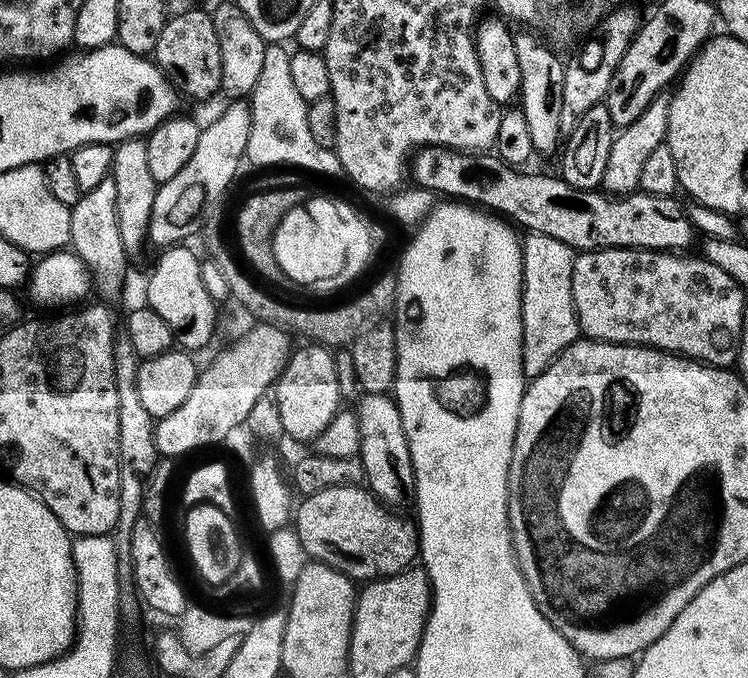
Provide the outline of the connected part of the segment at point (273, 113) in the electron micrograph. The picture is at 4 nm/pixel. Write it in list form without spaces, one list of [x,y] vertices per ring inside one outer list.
[[[272,42],[264,49],[262,58],[262,74],[258,74],[258,82],[250,97],[252,121],[250,122],[247,163],[257,164],[260,170],[268,170],[271,164],[276,166],[295,166],[313,168],[316,172],[336,172],[338,165],[336,153],[332,148],[323,148],[314,142],[310,134],[310,126],[306,126],[304,111],[308,109],[308,101],[298,94],[290,75],[290,58],[292,52],[283,43]]]

